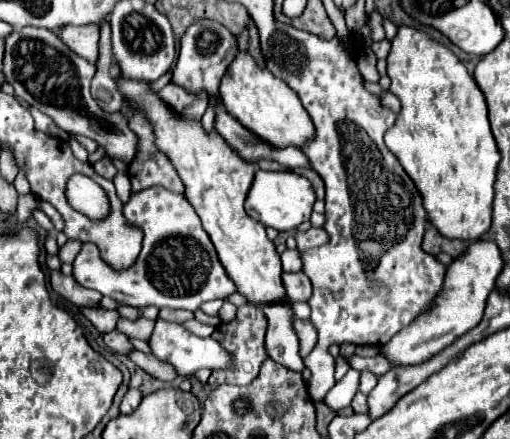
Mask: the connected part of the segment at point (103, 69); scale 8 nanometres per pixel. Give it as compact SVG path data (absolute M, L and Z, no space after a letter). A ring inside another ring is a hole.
M107 16L101 24L99 62L97 62L97 74L91 80L91 94L103 110L117 112L123 106L123 96L117 92L117 86L109 74L111 62L113 62L113 58L111 58L111 28L109 28L109 16Z

